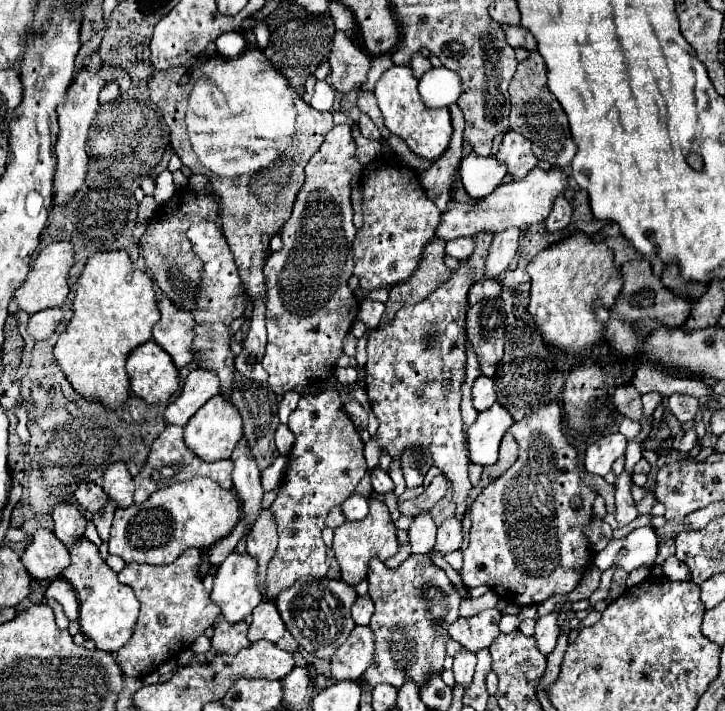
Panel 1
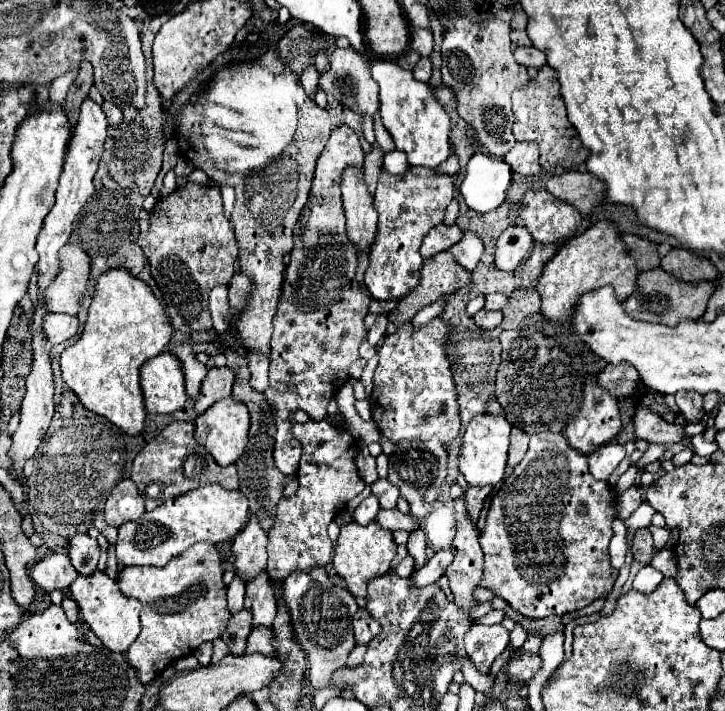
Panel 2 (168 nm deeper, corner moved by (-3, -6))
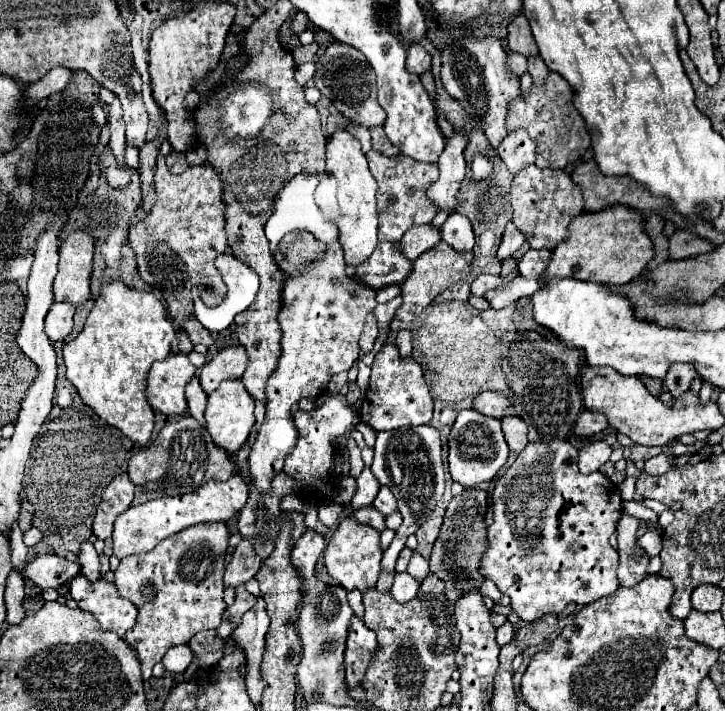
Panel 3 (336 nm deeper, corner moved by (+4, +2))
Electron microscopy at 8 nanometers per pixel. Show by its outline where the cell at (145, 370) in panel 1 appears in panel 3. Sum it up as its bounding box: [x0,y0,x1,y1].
[146,353,196,415]

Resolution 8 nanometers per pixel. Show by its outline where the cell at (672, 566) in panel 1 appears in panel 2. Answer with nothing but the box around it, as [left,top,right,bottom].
[651,549,677,577]

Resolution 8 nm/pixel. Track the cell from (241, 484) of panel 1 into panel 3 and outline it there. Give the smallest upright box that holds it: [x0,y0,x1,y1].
[224,539,260,587]

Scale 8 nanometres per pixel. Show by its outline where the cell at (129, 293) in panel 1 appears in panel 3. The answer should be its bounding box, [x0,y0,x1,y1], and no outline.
[62,283,176,445]

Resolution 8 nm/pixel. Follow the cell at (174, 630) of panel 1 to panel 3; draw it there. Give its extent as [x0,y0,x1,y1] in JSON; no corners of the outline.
[114,521,230,681]

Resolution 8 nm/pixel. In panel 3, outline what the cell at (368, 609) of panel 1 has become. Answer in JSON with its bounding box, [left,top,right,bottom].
[346,617,376,687]

